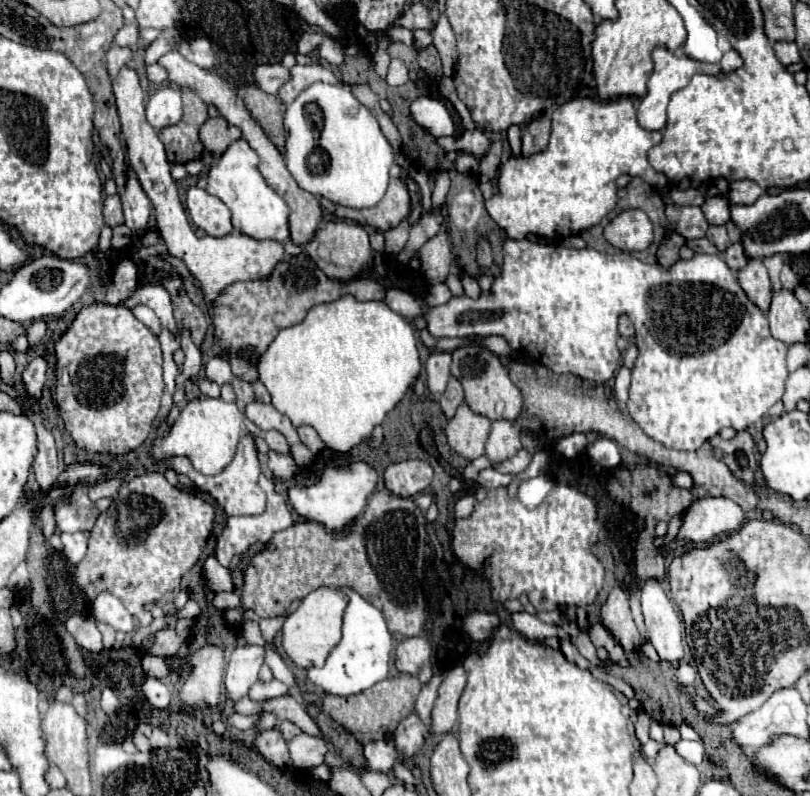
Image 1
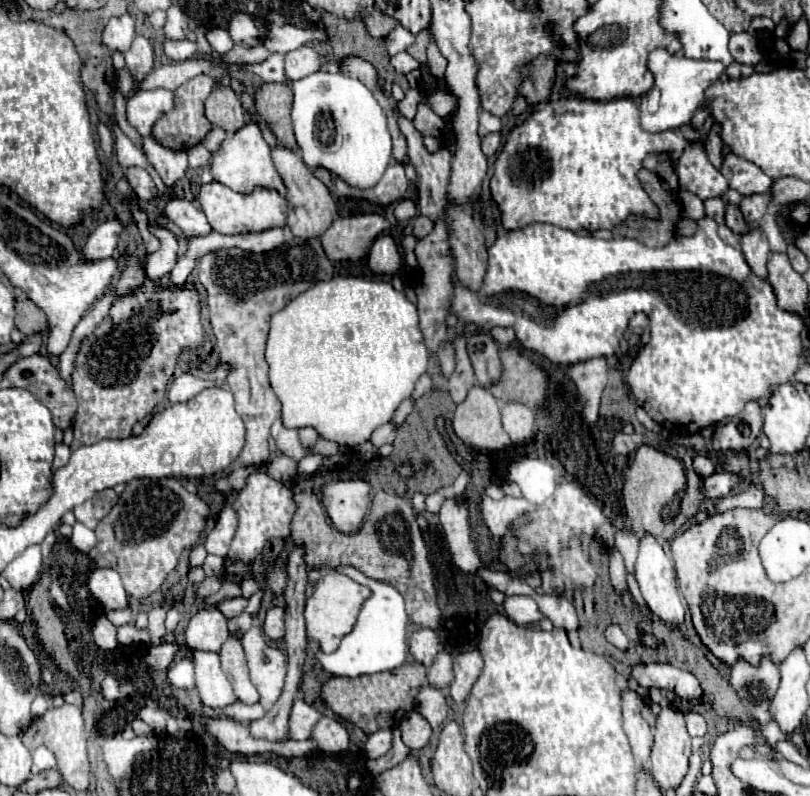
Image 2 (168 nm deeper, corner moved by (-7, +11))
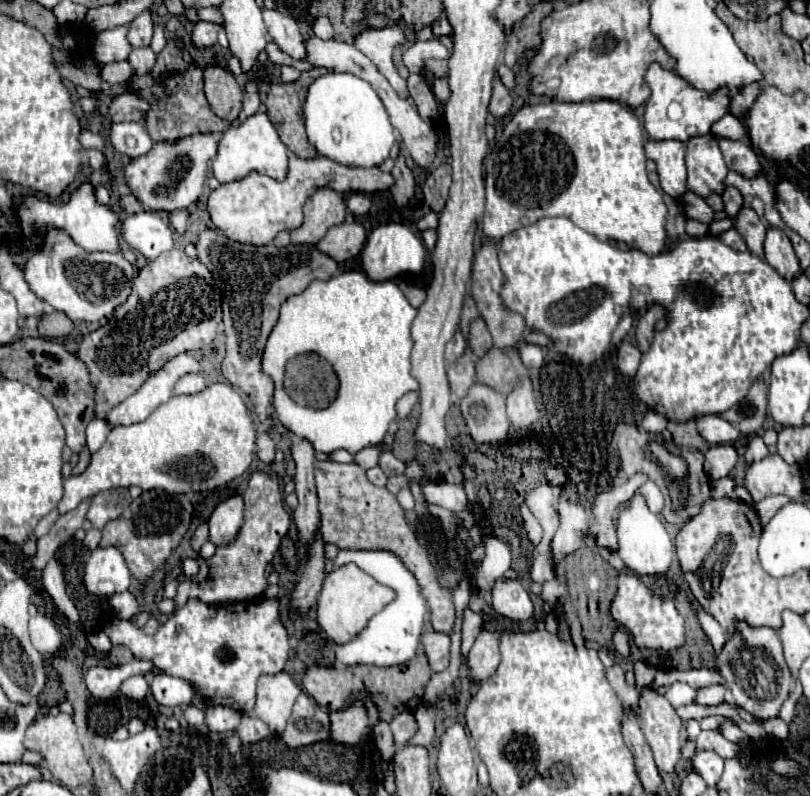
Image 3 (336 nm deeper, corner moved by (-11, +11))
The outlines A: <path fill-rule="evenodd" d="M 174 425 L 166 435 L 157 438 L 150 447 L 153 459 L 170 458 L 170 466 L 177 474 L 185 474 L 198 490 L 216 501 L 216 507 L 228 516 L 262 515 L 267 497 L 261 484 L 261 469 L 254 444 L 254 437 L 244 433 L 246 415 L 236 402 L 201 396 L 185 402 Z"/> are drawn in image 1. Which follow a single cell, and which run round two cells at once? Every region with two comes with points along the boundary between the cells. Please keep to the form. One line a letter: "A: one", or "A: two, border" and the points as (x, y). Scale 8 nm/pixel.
A: two, border (244, 433), (231, 460), (215, 474), (198, 471), (184, 455), (170, 458)

